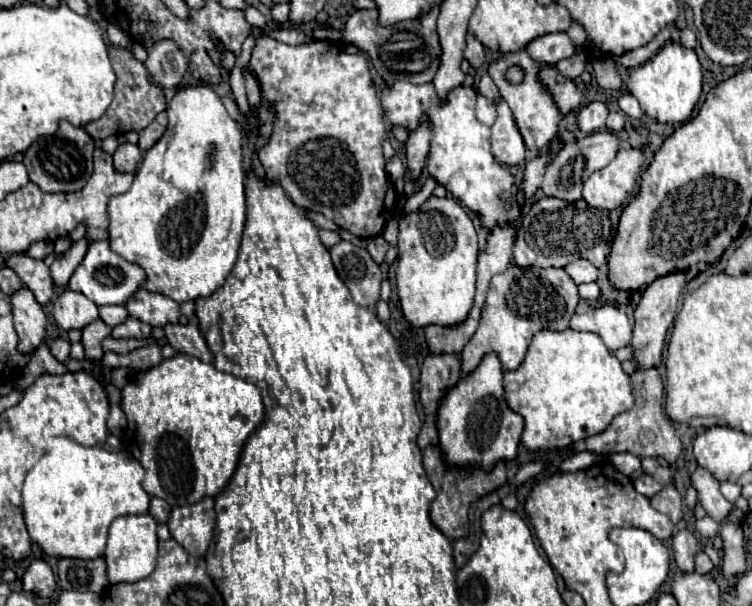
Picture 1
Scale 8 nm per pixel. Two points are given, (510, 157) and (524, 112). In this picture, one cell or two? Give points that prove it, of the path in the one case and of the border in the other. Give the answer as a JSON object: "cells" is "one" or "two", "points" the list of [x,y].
{"cells":"two","points":[[500,97],[503,97],[509,105],[510,111],[514,116],[514,123],[521,133],[528,153]]}

